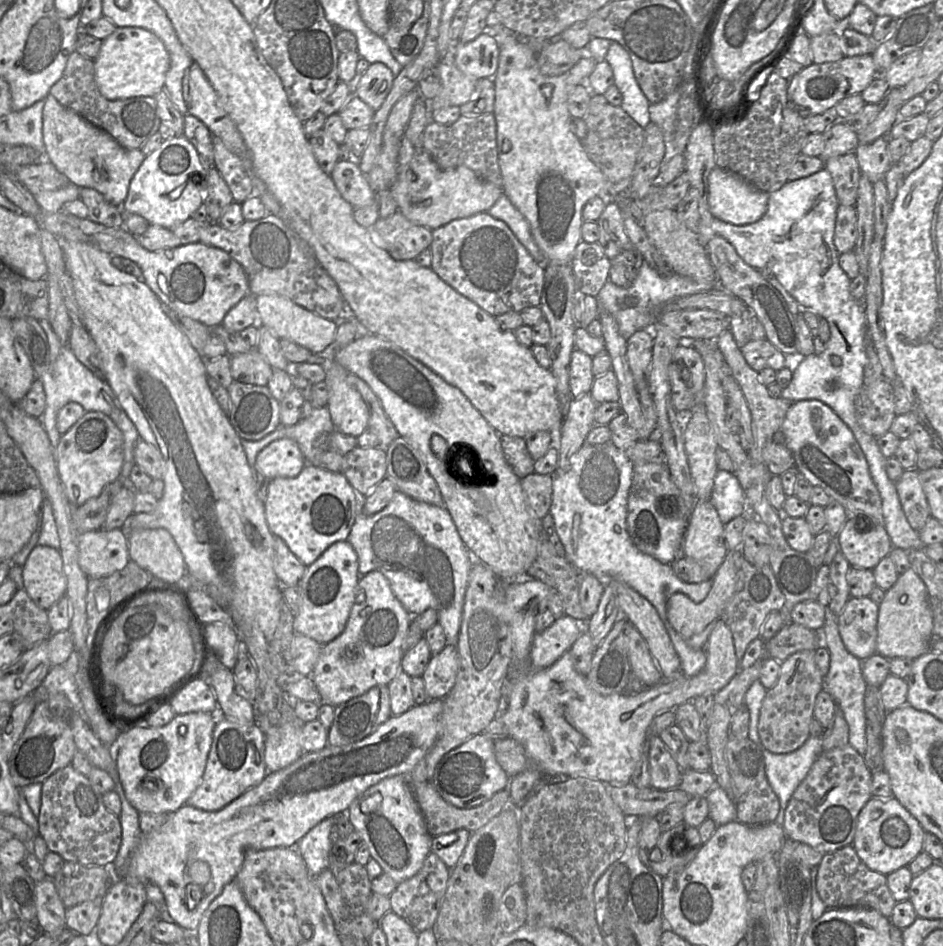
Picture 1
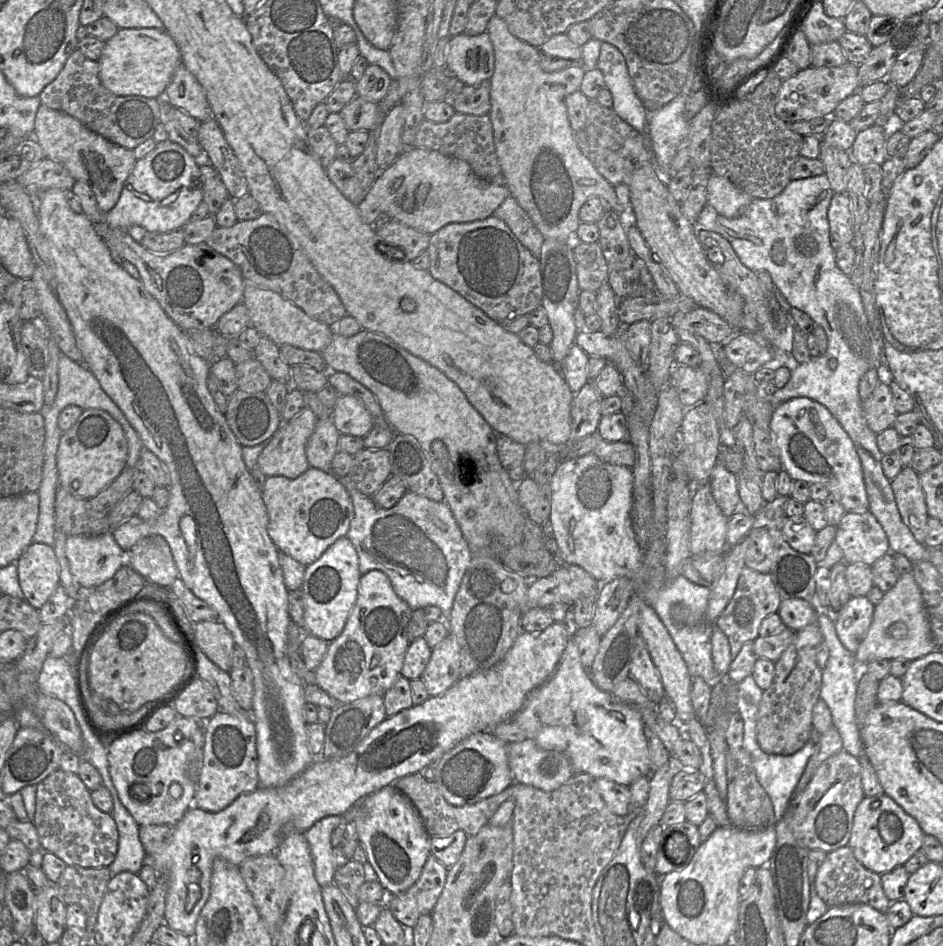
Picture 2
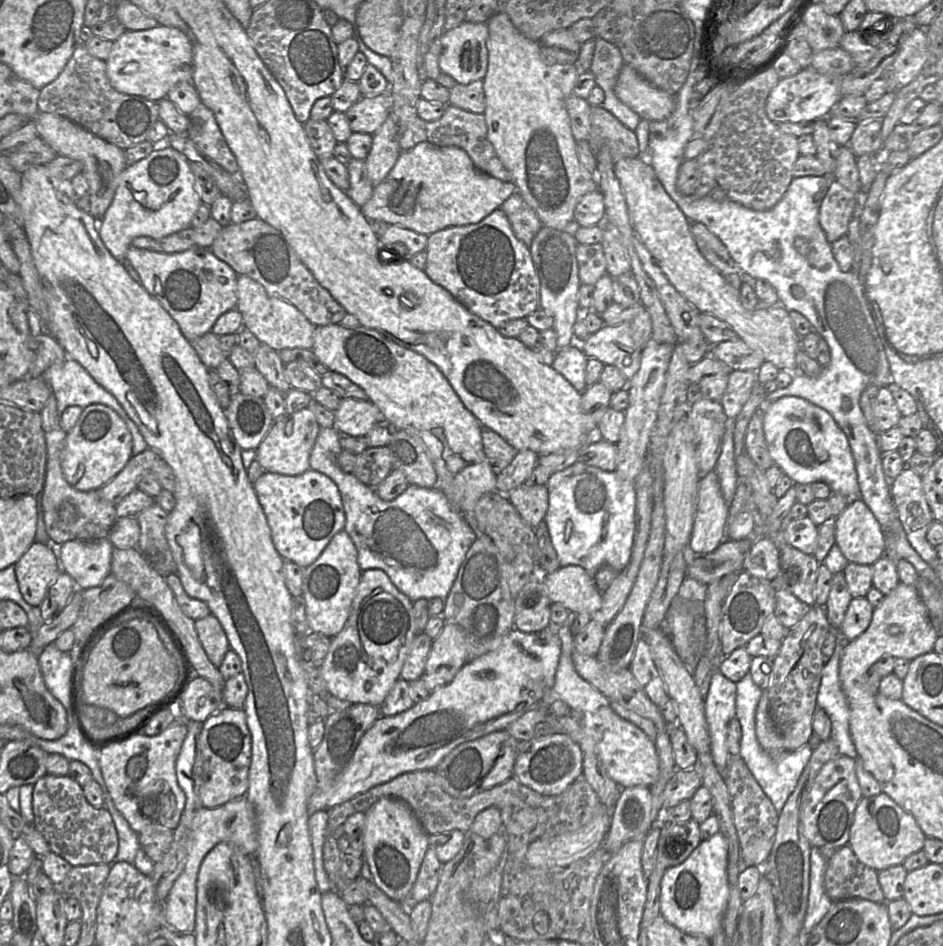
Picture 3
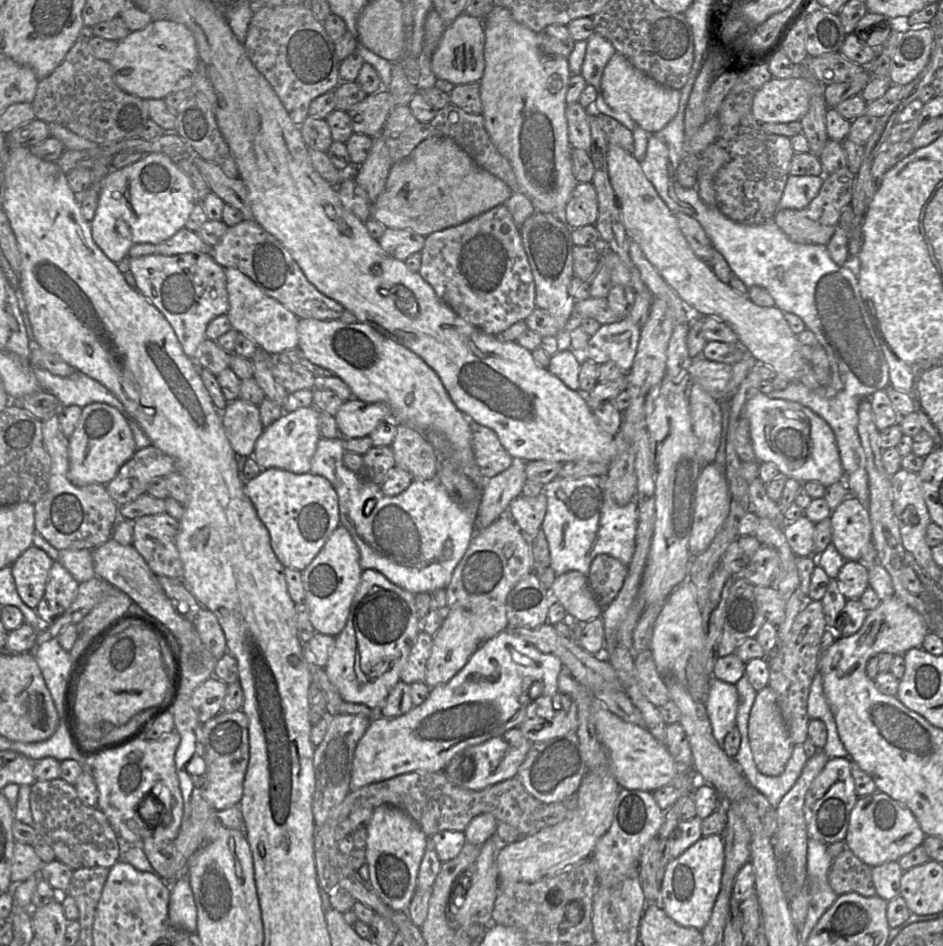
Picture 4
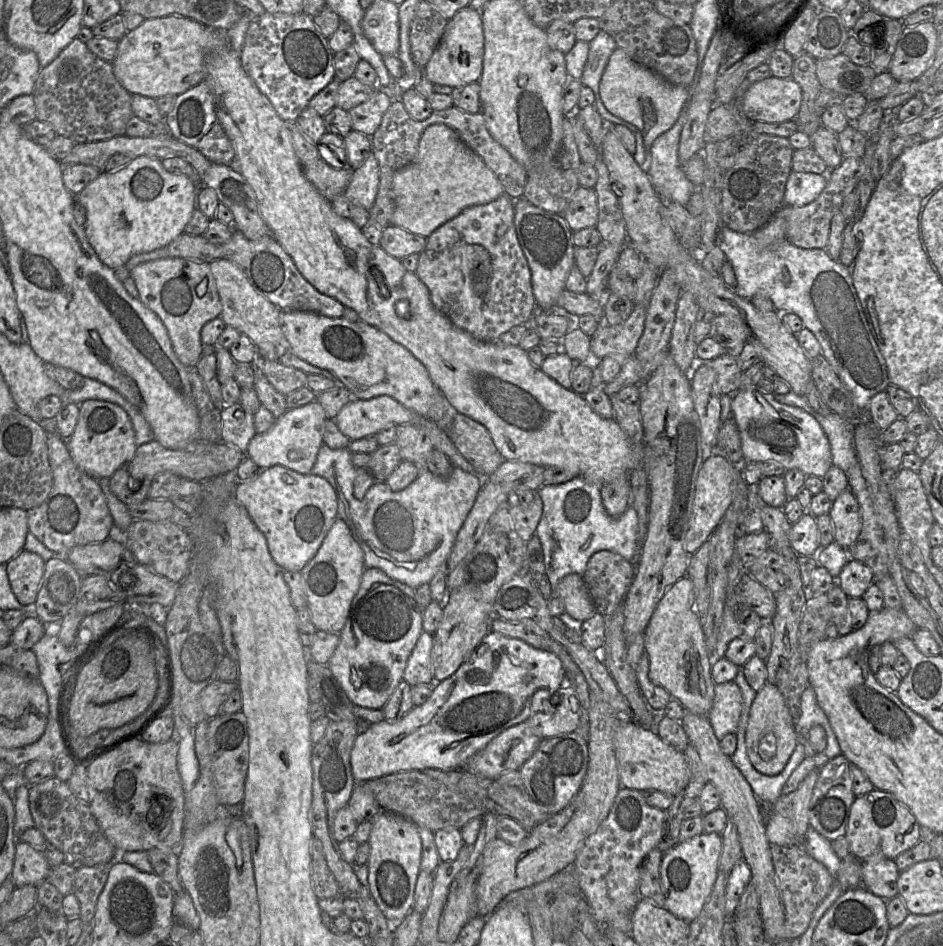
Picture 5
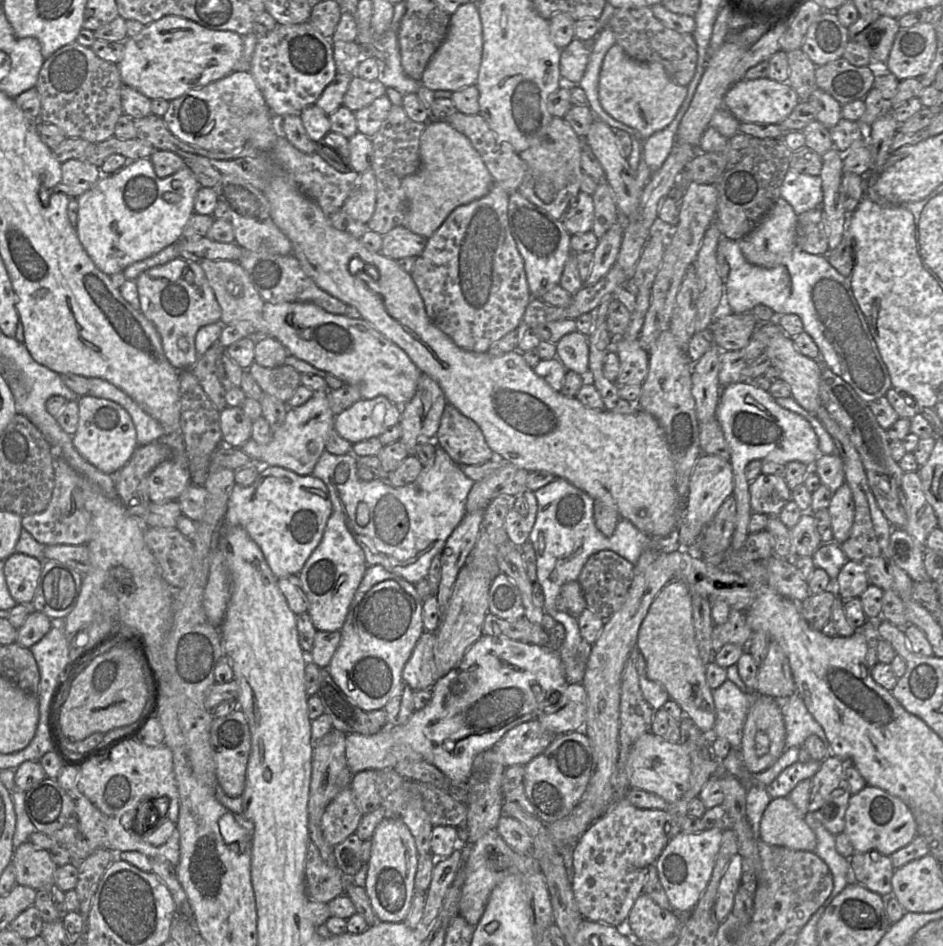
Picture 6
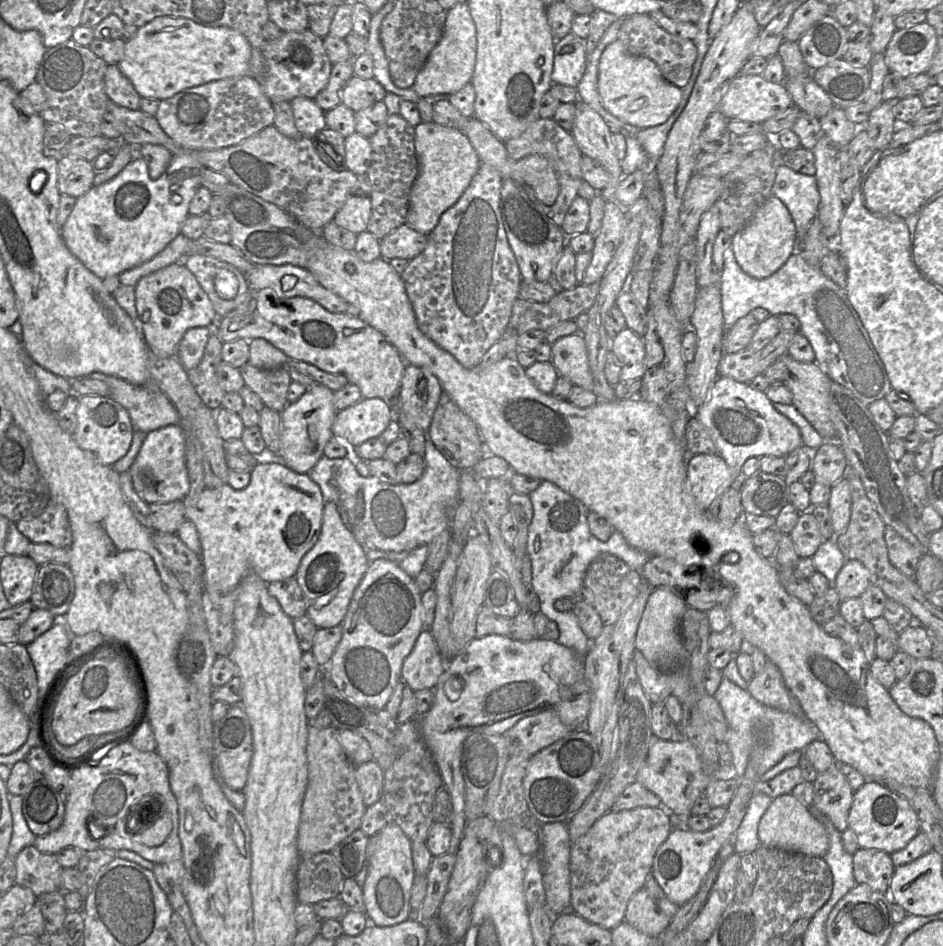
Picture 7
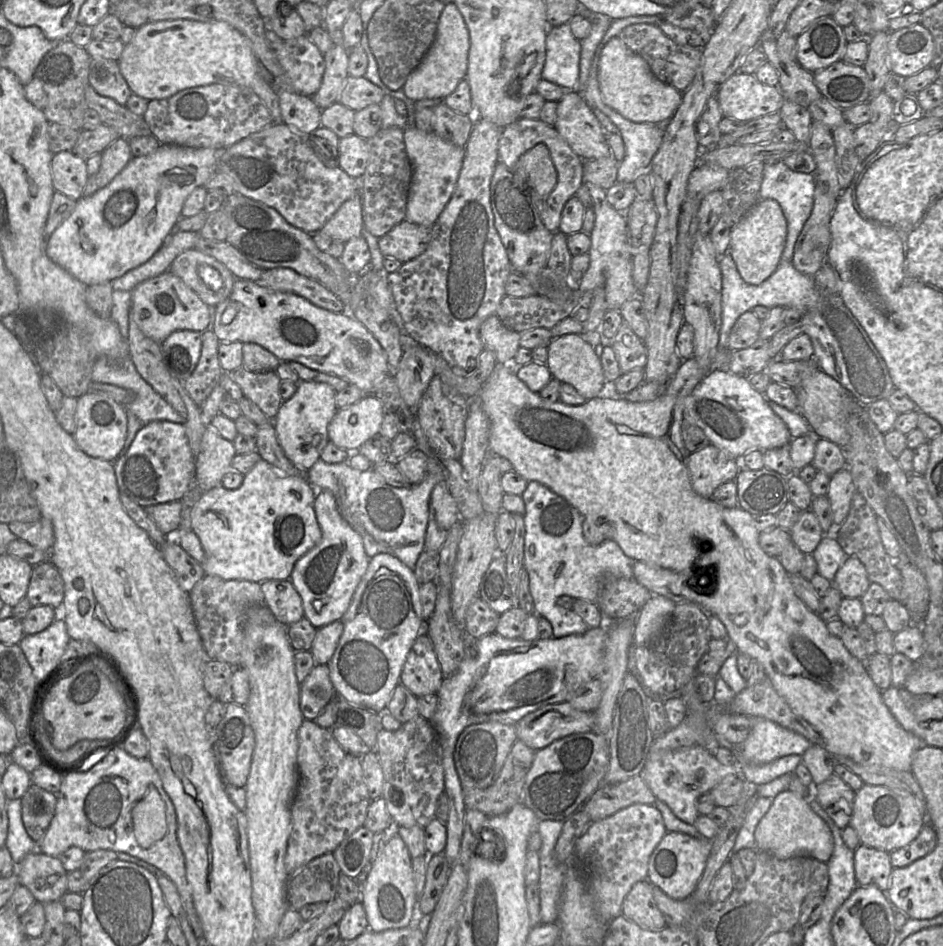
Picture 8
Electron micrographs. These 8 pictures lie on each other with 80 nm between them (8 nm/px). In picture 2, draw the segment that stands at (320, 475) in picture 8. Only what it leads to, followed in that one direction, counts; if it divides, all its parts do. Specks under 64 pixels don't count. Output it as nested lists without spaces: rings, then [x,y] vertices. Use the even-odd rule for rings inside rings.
[[[331,417],[317,419],[314,431],[306,445],[306,457],[310,467],[332,473],[331,463],[338,451],[340,435]],[[339,478],[343,483],[353,505],[353,518],[346,537],[353,544],[359,560],[359,571],[363,575],[370,570],[380,570],[390,579],[396,594],[411,609],[437,606],[446,617],[453,605],[462,577],[467,570],[473,553],[446,502],[433,501],[425,496],[406,491],[392,507],[378,507],[372,496],[361,493],[348,479]]]

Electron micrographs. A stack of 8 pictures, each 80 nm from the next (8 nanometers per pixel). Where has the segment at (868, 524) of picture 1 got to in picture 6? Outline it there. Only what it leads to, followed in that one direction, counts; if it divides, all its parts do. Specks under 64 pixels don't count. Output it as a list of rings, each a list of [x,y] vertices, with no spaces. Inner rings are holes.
[[[846,482],[834,493],[828,510],[832,522],[834,541],[842,544],[850,536],[855,510],[852,491]]]

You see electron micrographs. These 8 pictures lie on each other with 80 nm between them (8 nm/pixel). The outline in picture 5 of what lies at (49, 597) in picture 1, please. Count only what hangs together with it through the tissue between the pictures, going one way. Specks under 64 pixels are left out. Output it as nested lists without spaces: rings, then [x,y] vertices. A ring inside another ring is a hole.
[[[25,549],[7,563],[7,575],[12,591],[22,605],[35,603],[45,563],[41,556]]]

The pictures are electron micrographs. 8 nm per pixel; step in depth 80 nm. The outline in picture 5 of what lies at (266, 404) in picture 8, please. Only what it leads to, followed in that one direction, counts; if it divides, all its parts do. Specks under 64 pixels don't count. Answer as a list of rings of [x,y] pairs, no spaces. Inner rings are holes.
[[[256,358],[256,366],[257,371],[284,396],[306,386],[307,374],[297,368],[287,367],[278,361],[269,361],[264,358]]]

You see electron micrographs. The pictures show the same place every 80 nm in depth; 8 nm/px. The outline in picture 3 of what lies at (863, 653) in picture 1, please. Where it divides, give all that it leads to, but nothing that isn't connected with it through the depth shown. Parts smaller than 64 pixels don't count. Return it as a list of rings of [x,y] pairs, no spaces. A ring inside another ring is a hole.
[[[865,597],[851,599],[838,630],[846,641],[856,639],[866,630],[871,622],[873,610],[874,607]]]

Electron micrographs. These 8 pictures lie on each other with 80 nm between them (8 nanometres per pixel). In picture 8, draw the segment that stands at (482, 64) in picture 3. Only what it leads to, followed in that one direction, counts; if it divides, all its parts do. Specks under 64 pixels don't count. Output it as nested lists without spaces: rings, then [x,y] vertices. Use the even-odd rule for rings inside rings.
[[[453,2],[445,4],[438,20],[435,39],[420,64],[409,74],[402,88],[413,101],[422,99],[444,99],[459,82],[466,78],[470,48],[469,31],[458,7]]]

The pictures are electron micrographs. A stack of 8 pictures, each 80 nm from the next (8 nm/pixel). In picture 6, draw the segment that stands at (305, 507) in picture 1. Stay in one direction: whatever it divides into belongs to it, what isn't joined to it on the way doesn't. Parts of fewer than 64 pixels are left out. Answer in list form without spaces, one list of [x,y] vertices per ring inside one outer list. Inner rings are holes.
[[[267,466],[249,486],[235,483],[224,517],[224,527],[239,526],[261,549],[277,578],[298,575],[320,543],[333,512],[328,488],[313,475],[299,475],[279,467]]]

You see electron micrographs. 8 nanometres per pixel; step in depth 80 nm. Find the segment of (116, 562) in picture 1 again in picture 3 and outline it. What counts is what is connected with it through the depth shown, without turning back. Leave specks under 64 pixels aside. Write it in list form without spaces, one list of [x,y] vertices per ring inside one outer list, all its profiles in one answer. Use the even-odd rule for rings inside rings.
[[[108,538],[71,540],[61,546],[60,563],[78,589],[97,587],[111,572],[113,550]]]

